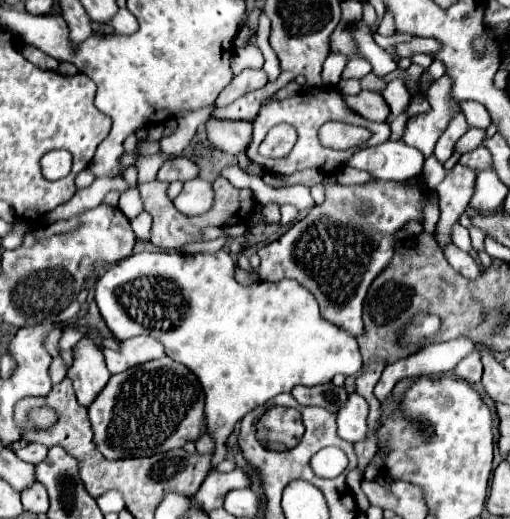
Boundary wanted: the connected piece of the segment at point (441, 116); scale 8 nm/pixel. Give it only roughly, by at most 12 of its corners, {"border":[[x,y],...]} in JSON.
{"border":[[447,74],[427,90],[431,110],[407,120],[401,140],[425,158],[461,108]]}

